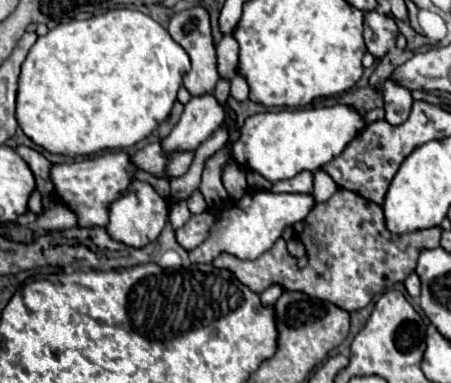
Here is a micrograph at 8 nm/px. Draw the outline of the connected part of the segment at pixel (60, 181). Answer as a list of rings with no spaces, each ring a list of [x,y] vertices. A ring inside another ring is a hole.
[[[126,151],[104,153],[94,159],[82,159],[74,163],[52,163],[50,181],[52,181],[52,199],[66,205],[76,217],[78,227],[106,227],[110,205],[122,197],[130,185],[136,181],[134,171],[138,167],[130,161]]]

